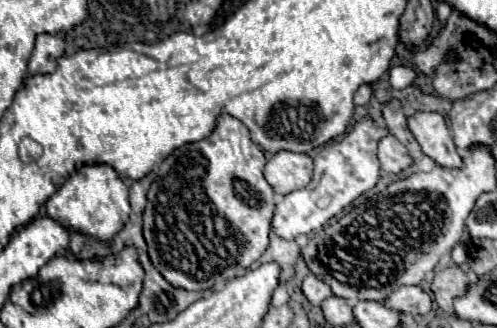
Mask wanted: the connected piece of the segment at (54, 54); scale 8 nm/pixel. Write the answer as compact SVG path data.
M38 35L34 53L28 61L28 75L46 75L54 73L56 61L64 55L64 39L60 35Z

